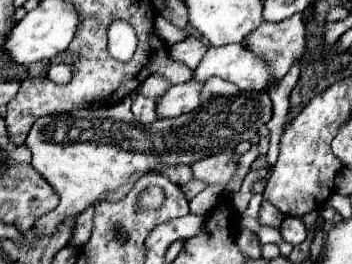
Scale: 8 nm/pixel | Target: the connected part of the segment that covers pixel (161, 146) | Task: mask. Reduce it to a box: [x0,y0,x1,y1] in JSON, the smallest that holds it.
[26,78,272,236]

